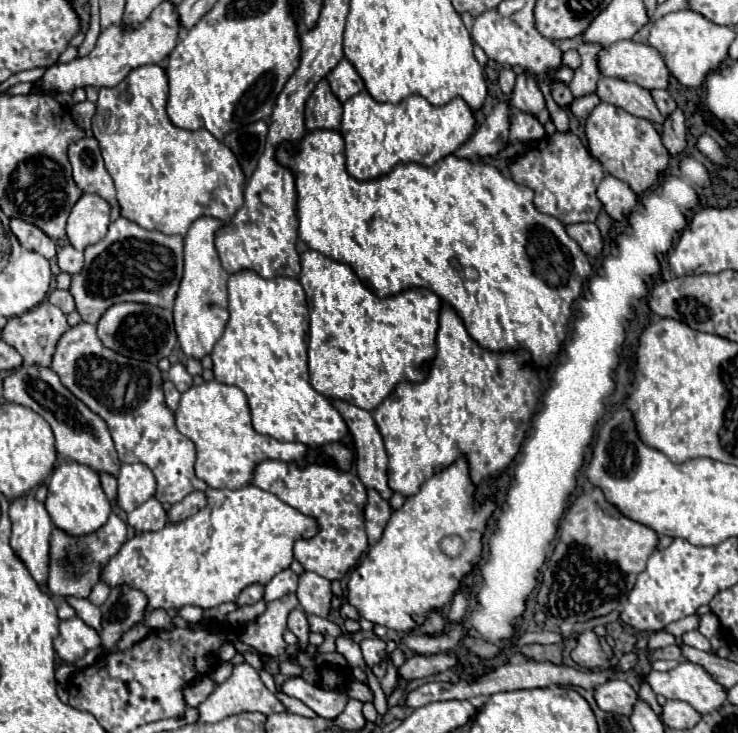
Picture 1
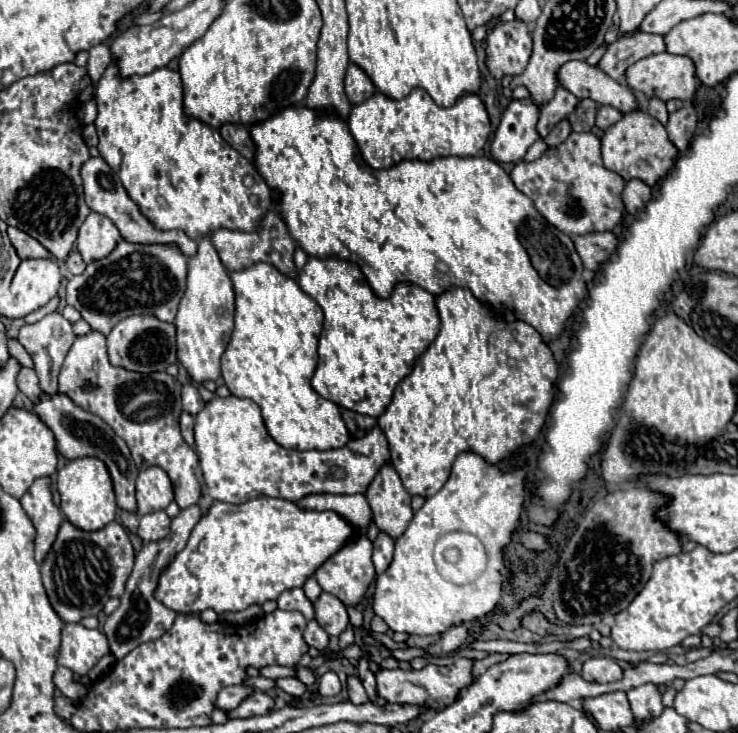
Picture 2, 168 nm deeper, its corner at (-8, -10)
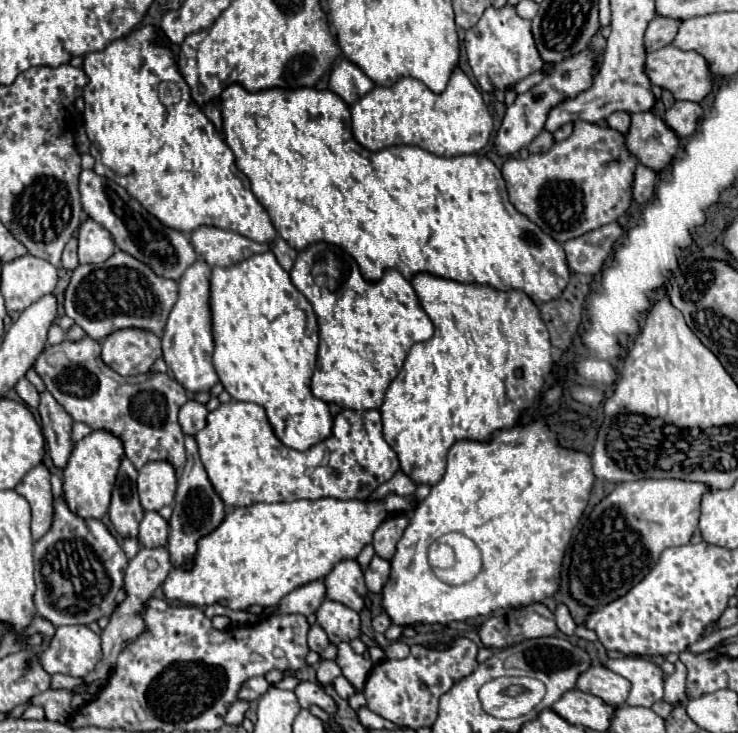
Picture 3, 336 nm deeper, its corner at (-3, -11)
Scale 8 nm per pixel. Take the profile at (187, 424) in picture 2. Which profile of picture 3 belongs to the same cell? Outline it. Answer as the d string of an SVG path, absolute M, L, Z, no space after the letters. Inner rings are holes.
M185 435L185 449L187 449L187 465L181 473L181 479L179 479L179 485L177 485L177 497L175 497L177 505L173 507L173 515L169 519L171 533L169 533L167 549L171 553L173 565L189 563L195 549L197 549L197 539L207 535L209 531L213 531L225 517L225 505L207 479L207 473L203 469L201 459L199 459L197 443L195 443L193 435Z

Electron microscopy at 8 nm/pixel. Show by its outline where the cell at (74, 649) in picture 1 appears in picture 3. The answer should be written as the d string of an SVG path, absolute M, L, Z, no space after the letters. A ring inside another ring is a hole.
M85 625L57 627L49 647L41 653L41 667L49 673L85 677L101 659L101 637Z

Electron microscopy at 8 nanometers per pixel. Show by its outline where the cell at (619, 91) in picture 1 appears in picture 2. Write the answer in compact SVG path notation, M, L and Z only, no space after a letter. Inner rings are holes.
M566 62L558 70L558 78L562 86L578 98L590 98L598 104L614 106L622 114L638 108L634 92L626 84L618 84L616 80L606 76L598 66L590 66L588 62Z

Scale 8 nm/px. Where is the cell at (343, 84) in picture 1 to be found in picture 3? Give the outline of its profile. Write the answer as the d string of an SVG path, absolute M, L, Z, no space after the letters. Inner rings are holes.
M341 59L329 75L329 89L337 93L347 105L359 101L367 91L373 89L373 81L351 61Z

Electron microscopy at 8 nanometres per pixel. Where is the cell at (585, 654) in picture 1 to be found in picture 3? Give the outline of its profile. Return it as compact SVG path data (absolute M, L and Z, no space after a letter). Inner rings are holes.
M591 665L577 679L577 689L597 695L603 701L613 703L613 705L625 703L625 699L629 695L629 687L631 687L631 683L627 683L627 679L623 679L621 675L615 675L611 669L603 667L603 665Z

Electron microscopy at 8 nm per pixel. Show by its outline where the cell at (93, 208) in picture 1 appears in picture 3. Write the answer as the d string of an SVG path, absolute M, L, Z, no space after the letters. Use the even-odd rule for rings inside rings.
M93 219L81 223L77 239L79 239L79 263L103 263L115 251L111 233Z

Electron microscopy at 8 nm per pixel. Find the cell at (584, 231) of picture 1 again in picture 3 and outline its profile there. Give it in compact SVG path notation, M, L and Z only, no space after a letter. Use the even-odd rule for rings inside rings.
M617 223L603 225L587 235L575 237L563 245L571 271L583 275L595 275L601 271L607 255L613 249L613 243L623 235L623 229Z

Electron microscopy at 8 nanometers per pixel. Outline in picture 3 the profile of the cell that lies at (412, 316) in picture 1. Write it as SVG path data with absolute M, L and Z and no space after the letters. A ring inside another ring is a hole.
M313 243L301 251L291 269L291 281L313 305L319 321L319 355L311 381L311 391L315 389L315 397L325 403L337 403L339 407L355 411L379 409L385 389L401 371L411 345L431 339L435 331L431 319L419 305L413 285L395 269L387 269L379 283L369 283L361 277L355 259L329 243Z

